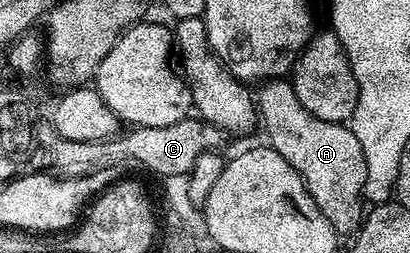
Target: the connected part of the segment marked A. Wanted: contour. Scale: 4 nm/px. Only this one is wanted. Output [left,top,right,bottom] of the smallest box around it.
[256,78,366,237]

